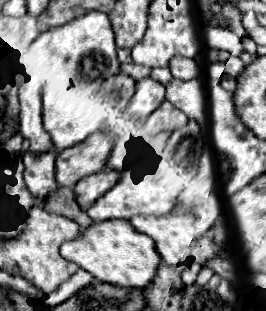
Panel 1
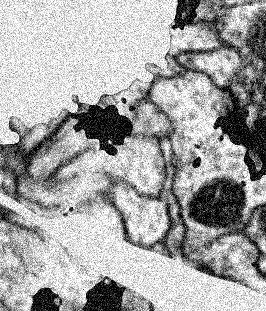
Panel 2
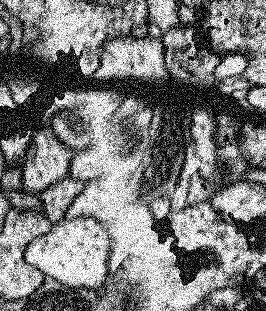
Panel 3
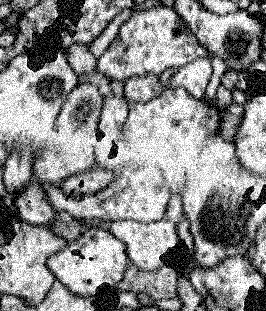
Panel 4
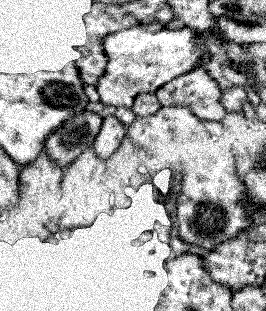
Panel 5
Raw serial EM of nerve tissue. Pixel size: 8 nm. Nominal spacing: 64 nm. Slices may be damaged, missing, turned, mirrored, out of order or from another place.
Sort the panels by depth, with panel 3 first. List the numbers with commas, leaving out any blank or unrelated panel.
3, 5, 1, 4, 2

